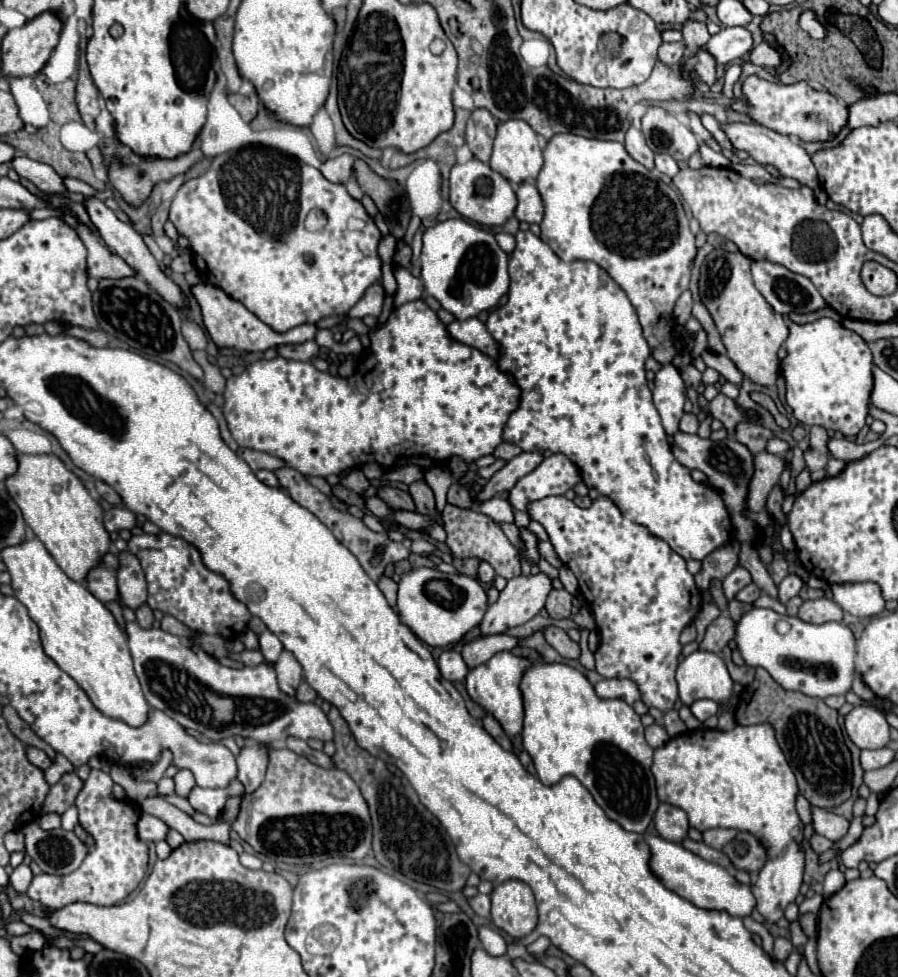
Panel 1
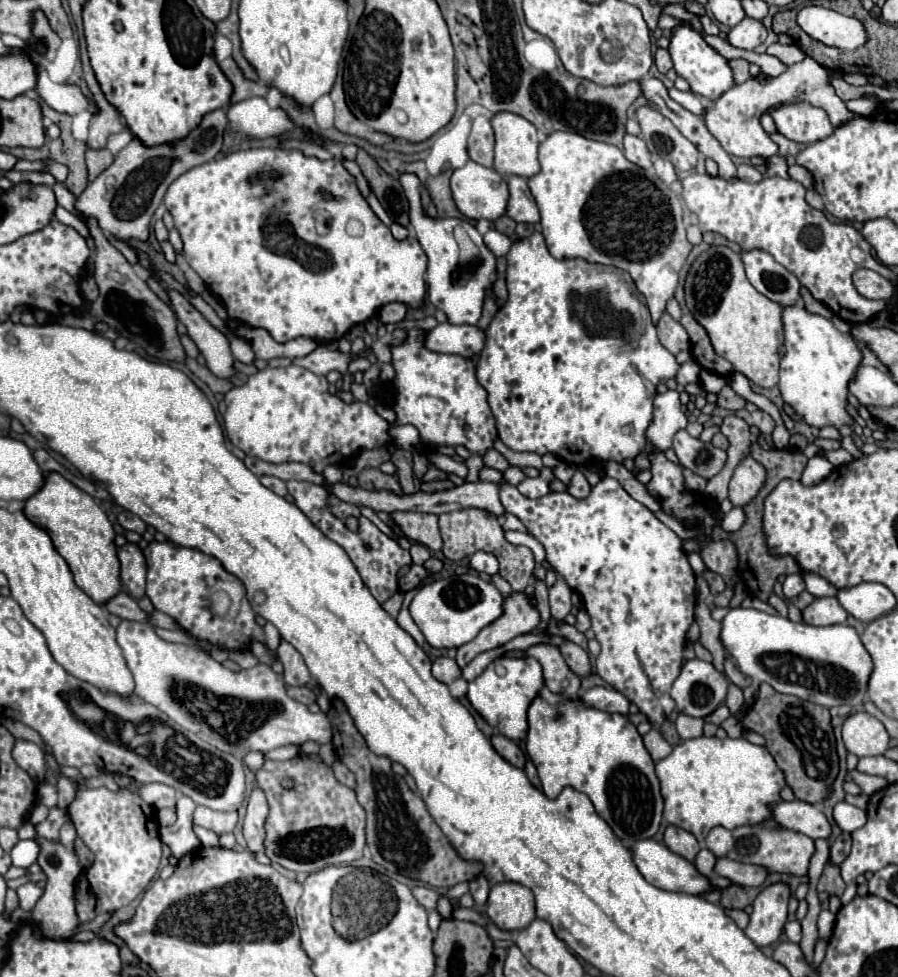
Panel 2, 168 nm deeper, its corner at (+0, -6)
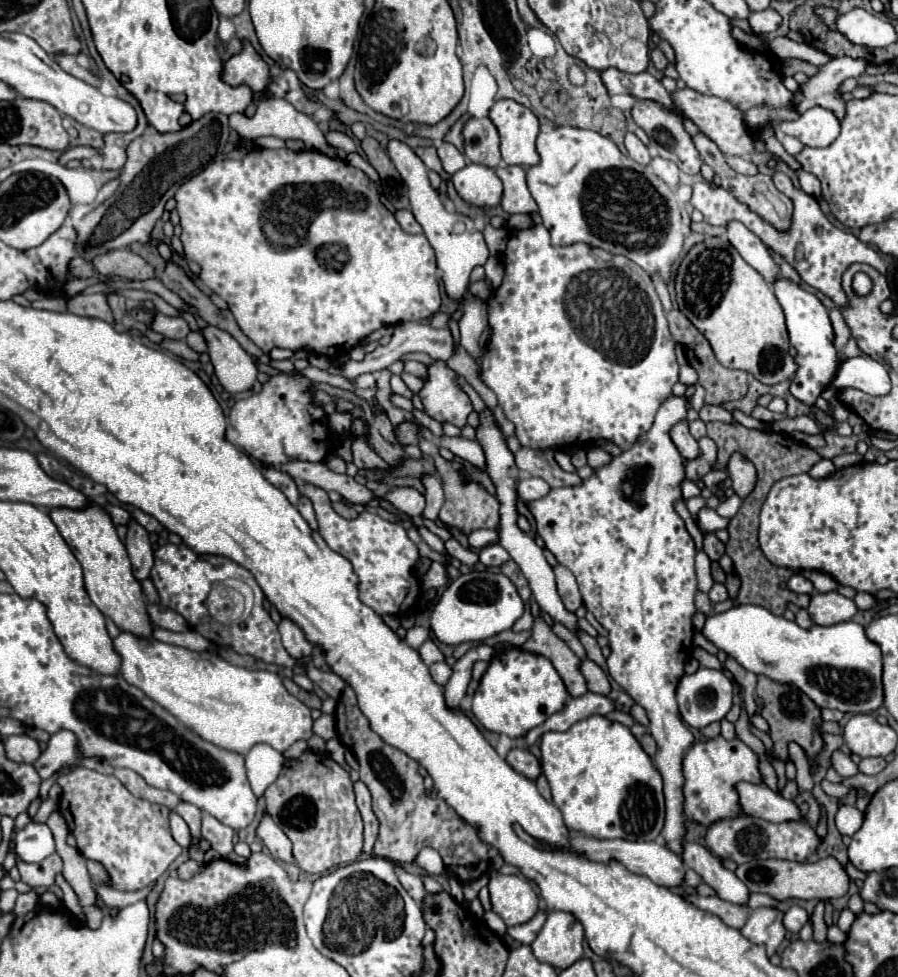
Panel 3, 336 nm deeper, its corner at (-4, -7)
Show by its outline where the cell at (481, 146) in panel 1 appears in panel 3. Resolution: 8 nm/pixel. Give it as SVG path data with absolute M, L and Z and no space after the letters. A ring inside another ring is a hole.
M469 118L463 124L463 148L475 164L495 168L501 162L499 134L489 118Z

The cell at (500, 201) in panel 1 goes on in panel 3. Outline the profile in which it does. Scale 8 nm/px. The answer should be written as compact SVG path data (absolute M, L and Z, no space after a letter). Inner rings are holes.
M467 164L451 178L455 190L465 202L471 202L479 208L497 206L503 194L503 182L495 172L481 164Z

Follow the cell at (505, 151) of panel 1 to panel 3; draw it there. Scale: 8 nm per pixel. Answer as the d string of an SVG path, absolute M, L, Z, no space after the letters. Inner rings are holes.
M497 100L489 110L491 122L501 136L501 156L507 164L535 166L539 154L535 150L535 138L539 134L537 116L515 100Z

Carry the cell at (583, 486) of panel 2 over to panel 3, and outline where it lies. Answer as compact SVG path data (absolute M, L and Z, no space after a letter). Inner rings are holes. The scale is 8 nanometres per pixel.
M521 448L515 454L515 462L517 462L519 470L523 470L531 476L543 478L551 488L581 484L581 478L577 474L569 474L569 472L559 468L559 464L555 462L555 452L553 450Z

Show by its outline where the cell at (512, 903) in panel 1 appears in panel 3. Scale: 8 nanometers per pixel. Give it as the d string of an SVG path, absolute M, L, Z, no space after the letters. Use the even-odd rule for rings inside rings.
M493 874L487 888L491 894L493 912L499 914L507 926L523 924L531 920L539 910L539 898L525 878Z

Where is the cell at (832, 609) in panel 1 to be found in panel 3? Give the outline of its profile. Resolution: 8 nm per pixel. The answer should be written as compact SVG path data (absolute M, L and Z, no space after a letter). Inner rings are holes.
M815 592L811 594L811 602L807 612L811 614L811 620L819 626L831 626L839 622L847 622L855 616L857 606L853 600L841 596L839 592Z

